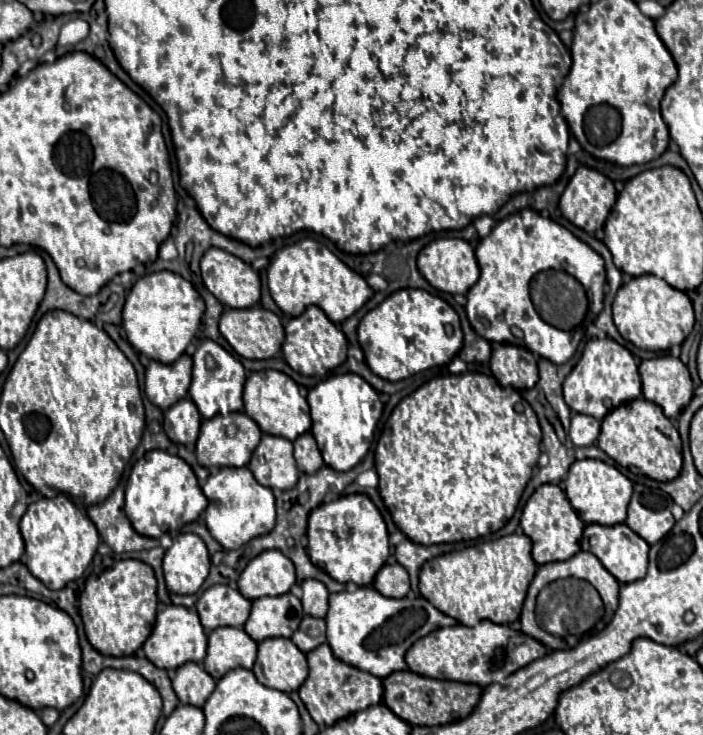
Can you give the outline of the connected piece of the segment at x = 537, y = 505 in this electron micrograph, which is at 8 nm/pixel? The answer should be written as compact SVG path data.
M542 485L532 493L532 497L528 499L522 511L520 527L532 539L532 557L538 565L570 559L572 555L580 551L580 537L584 531L584 521L572 509L568 497L558 485Z

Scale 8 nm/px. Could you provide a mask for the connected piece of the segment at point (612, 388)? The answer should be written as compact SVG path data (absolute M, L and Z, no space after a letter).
M592 339L586 343L582 359L572 369L564 381L564 399L566 405L576 411L596 419L604 419L612 409L622 403L634 401L642 395L638 365L630 351L618 345L614 339Z

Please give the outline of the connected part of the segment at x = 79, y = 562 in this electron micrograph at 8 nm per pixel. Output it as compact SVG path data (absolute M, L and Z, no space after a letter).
M56 495L52 499L38 499L28 505L20 521L20 533L26 543L26 567L40 579L48 589L62 589L68 581L80 579L98 549L100 535L86 513L82 513L66 495Z

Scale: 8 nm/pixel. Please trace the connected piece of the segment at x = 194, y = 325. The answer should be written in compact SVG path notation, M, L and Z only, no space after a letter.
M160 271L146 275L134 283L122 315L122 327L126 329L126 337L132 347L148 359L170 365L186 351L186 347L194 339L204 315L204 299L198 295L192 283L188 283L178 273Z

